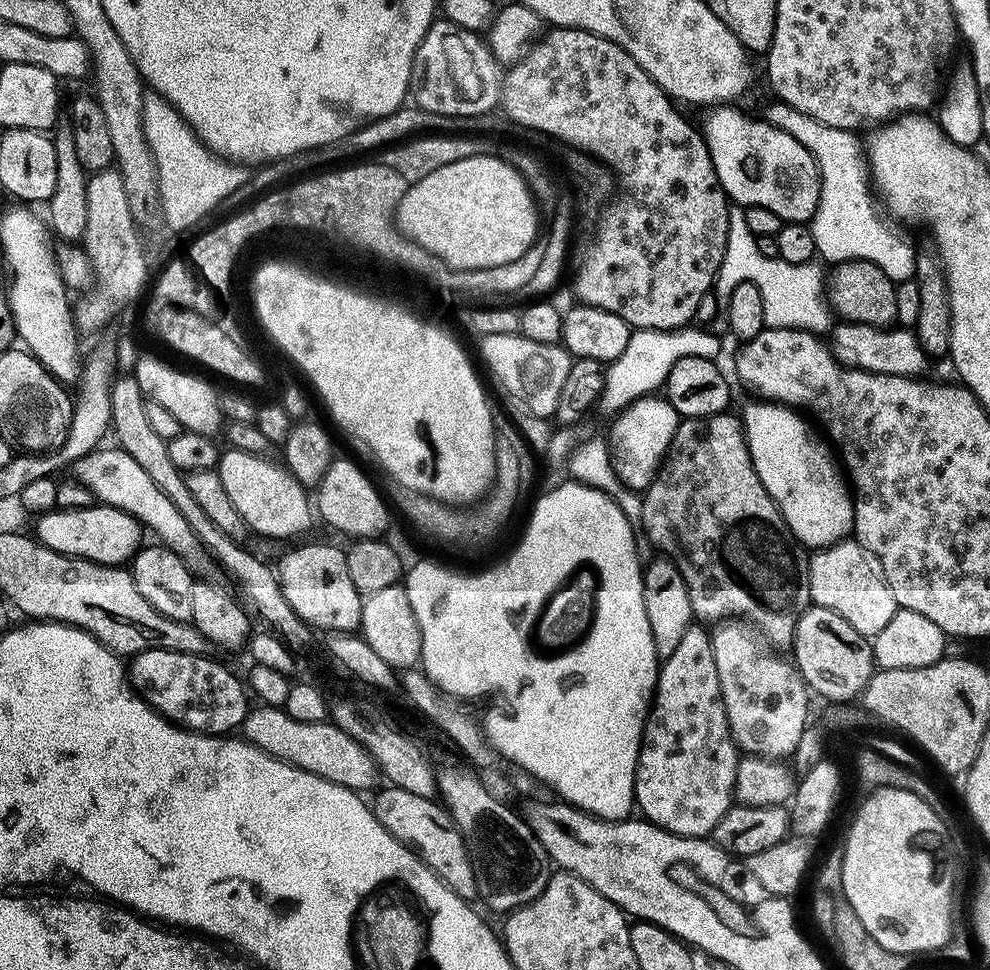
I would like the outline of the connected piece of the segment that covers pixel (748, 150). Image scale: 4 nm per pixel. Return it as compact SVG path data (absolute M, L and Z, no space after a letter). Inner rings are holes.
M716 106L709 112L712 113L702 123L704 141L708 143L718 182L729 201L736 206L766 206L766 210L774 210L774 214L778 214L781 222L803 224L811 221L820 197L820 167L810 150L797 138L768 124L763 118L751 120L736 106Z

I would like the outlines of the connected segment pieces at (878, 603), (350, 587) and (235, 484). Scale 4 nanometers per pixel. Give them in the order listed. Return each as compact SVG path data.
M854 538L813 551L808 562L808 581L815 607L834 610L834 614L846 618L858 634L869 638L879 637L898 609L894 590L884 577L882 562Z
M304 544L301 548L290 549L281 558L280 565L275 565L285 602L293 608L298 619L304 620L317 633L355 633L359 629L364 602L362 593L350 582L344 553L343 547L335 548L332 544Z
M234 448L221 455L218 471L226 494L230 494L230 502L238 506L238 514L242 514L253 533L272 540L288 540L302 535L311 526L314 508L306 489L288 473L283 463L274 461Z

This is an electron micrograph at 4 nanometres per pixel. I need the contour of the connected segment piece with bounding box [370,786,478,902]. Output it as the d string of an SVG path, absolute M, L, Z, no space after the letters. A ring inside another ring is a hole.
M393 786L381 787L375 793L376 801L371 801L372 812L397 842L403 844L456 896L466 902L477 899L476 871L468 853L467 843L462 838L454 818L443 803L433 798L421 798L418 794ZM381 791L381 792L380 792ZM380 792L380 793L379 793Z

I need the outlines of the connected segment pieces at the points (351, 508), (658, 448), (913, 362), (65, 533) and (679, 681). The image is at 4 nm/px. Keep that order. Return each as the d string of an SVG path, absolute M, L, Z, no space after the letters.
M333 459L322 482L315 489L314 504L318 509L319 519L321 516L330 527L345 532L348 538L379 537L383 533L380 531L388 524L388 508L384 505L383 498L368 481L367 474L348 460Z
M660 394L641 396L627 408L620 409L613 419L616 421L608 432L606 443L608 457L612 460L612 469L626 487L643 493L645 488L652 485L652 479L656 477L656 471L664 463L664 455L672 445L681 419L671 402Z
M839 323L831 333L830 347L832 354L841 367L858 368L872 373L884 373L887 376L910 376L913 378L925 375L930 357L918 342L911 329L895 327L882 329L869 324Z
M93 504L84 508L52 509L35 520L35 537L40 543L64 556L82 557L99 564L120 566L134 556L141 545L142 526L120 508Z
M693 626L686 630L686 635L682 637L680 644L674 650L674 654L670 654L670 658L662 661L656 677L654 699L650 705L648 719L644 722L644 737L640 740L640 753L636 763L635 807L644 811L641 812L643 819L647 820L649 824L656 824L659 828L664 828L668 832L673 832L679 836L711 837L714 826L718 826L718 818L722 818L722 814L726 814L728 809L733 807L736 791L736 771L741 759L742 753L736 747L736 740L732 737L732 731L728 728L728 715L724 709L722 686L718 680L718 666L714 666L714 650L712 649L712 638L709 629L704 626Z

